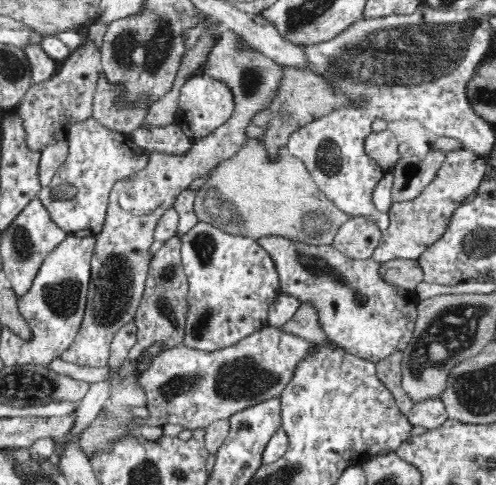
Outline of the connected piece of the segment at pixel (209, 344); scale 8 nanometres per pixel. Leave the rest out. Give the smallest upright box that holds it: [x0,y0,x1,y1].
[179,221,282,351]

